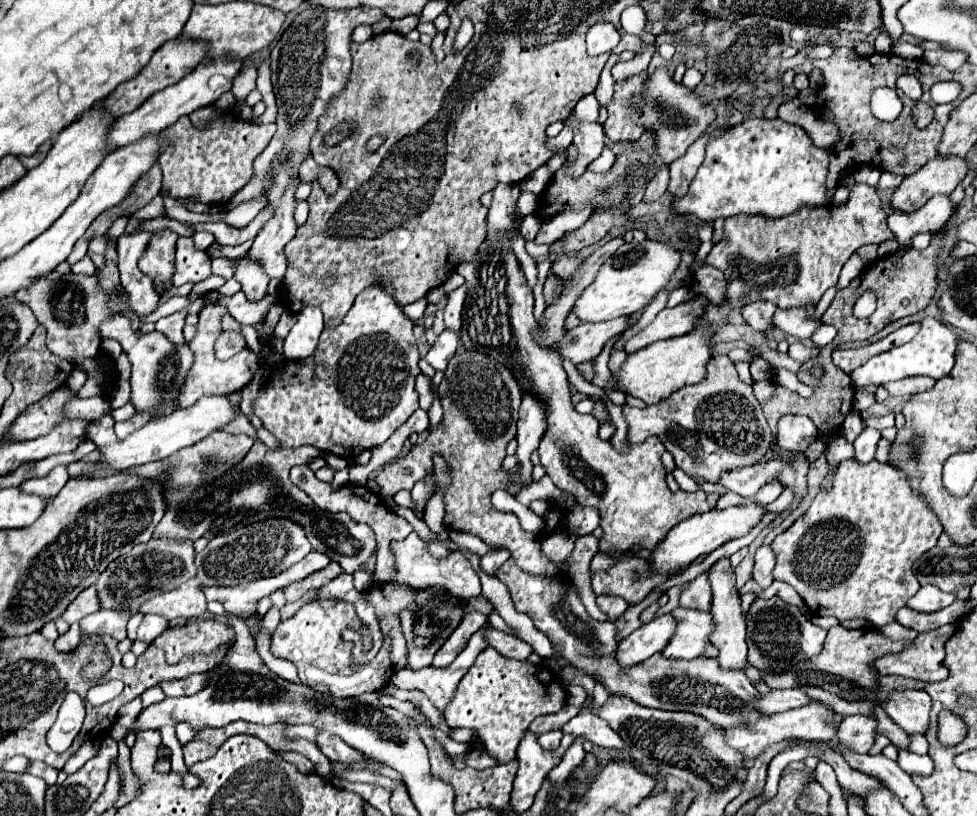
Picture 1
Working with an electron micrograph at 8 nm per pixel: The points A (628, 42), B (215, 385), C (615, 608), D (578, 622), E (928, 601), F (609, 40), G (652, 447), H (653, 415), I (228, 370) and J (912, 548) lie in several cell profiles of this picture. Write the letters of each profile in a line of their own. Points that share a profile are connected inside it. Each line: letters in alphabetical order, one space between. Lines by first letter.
A
B I
C
D
E
F
G
H
J

